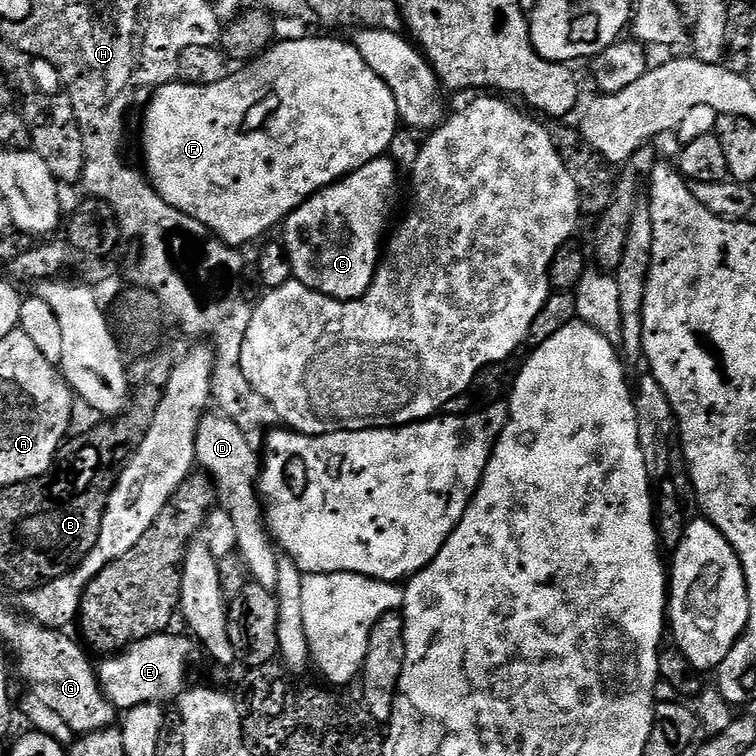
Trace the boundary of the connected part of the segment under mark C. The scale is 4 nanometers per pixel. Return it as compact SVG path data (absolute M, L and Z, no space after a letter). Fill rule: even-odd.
M388 159L372 160L357 172L343 176L329 188L315 192L283 221L282 243L290 258L292 275L310 290L335 300L358 300L372 285L372 279L378 271L378 261L382 256L384 227L392 216L392 199L396 196L396 164Z

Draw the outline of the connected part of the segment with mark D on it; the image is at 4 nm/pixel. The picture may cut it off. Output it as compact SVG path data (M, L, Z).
M205 414L201 416L196 431L196 463L212 477L219 507L234 518L238 556L252 571L251 579L264 588L275 589L279 576L278 548L268 531L258 491L262 460L248 440L251 440L249 433L235 425L228 416Z

